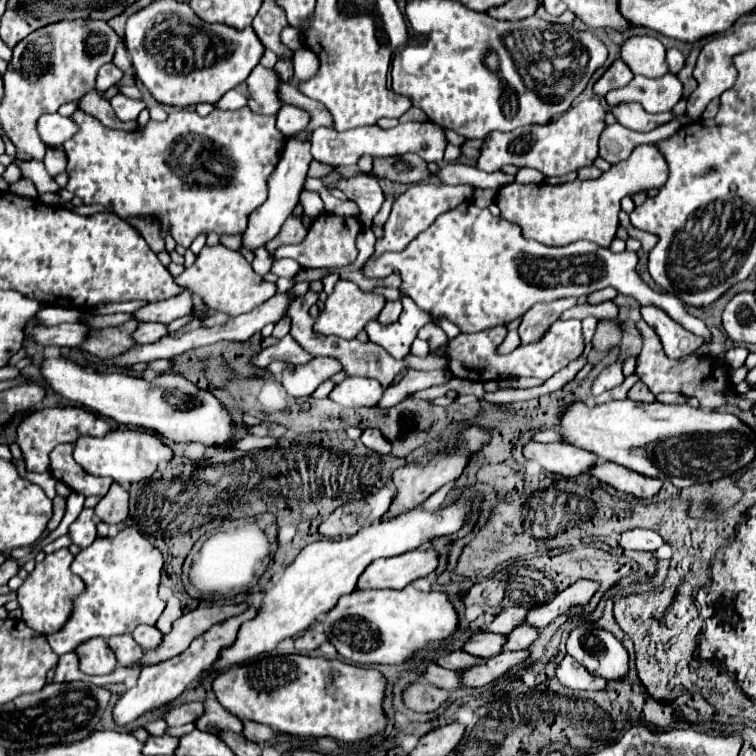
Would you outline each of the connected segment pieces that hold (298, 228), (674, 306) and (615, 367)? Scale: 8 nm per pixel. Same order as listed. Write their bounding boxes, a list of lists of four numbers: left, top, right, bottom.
[[265,216,307,252],[363,204,713,346],[593,362,625,396]]

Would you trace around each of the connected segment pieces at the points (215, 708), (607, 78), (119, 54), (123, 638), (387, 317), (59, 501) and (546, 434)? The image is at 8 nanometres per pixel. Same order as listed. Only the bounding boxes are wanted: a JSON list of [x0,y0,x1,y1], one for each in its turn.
[[195,698,243,734],[593,58,633,96],[112,42,131,70],[107,634,143,666],[377,302,401,324],[47,496,65,530],[533,430,563,442]]

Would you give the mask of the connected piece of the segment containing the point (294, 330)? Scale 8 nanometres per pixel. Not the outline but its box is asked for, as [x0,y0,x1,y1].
[287,290,427,388]

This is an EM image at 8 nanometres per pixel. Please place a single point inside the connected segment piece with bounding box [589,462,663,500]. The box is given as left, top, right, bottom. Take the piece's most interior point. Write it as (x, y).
(624, 480)

